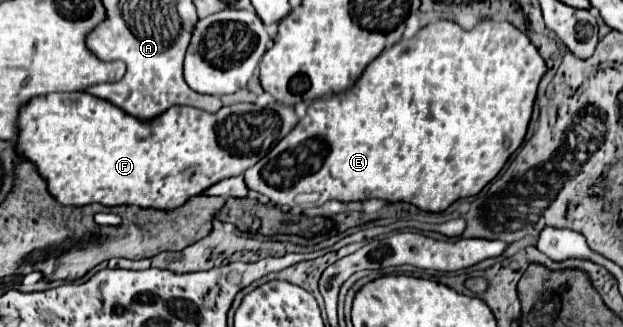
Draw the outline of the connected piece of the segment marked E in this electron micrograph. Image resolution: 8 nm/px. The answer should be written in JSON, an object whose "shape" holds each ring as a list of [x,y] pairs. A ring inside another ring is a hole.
{"shape":[[[487,19],[487,21],[481,21],[473,31],[463,31],[453,21],[431,23],[431,25],[423,27],[415,37],[401,39],[393,47],[385,49],[375,61],[369,63],[369,67],[363,71],[363,75],[357,79],[357,83],[351,89],[337,93],[337,95],[315,99],[309,105],[307,115],[295,125],[295,129],[285,139],[281,139],[261,161],[257,161],[257,165],[249,167],[243,173],[245,185],[249,191],[265,195],[273,205],[289,207],[289,209],[321,207],[323,203],[327,203],[331,199],[345,201],[345,203],[347,201],[365,201],[365,199],[383,199],[387,203],[411,203],[423,211],[441,213],[457,199],[477,195],[503,169],[503,165],[507,163],[511,153],[523,143],[527,125],[531,119],[531,111],[533,111],[533,101],[537,95],[537,85],[539,85],[545,69],[547,69],[545,61],[541,59],[541,55],[537,53],[535,45],[529,41],[529,37],[525,33],[521,33],[519,29],[515,29],[507,21]],[[309,193],[313,193],[311,203],[301,203],[297,199],[297,197],[305,197]]]}

